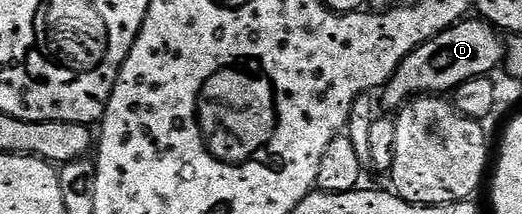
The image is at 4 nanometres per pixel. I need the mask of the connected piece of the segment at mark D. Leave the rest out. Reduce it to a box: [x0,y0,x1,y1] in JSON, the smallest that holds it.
[379,20,506,111]

